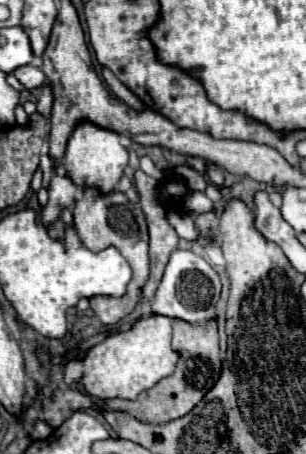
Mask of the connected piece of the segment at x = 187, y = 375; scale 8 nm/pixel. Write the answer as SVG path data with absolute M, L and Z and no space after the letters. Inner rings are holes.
M174 321L172 349L180 355L180 359L170 377L164 377L162 381L158 381L150 391L140 393L140 397L134 401L110 399L110 401L104 401L104 405L114 411L126 411L142 423L168 423L172 419L178 419L190 413L190 409L194 409L194 405L212 389L214 381L220 377L222 357L218 347L216 321L208 321L206 325L186 325L184 321Z

